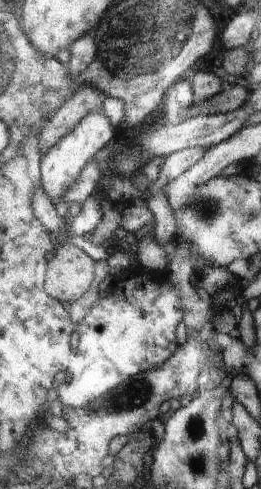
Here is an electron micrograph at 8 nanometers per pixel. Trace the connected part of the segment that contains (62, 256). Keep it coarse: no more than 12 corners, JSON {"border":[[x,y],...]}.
{"border":[[65,244],[51,256],[47,291],[80,300],[94,284],[96,261]]}

